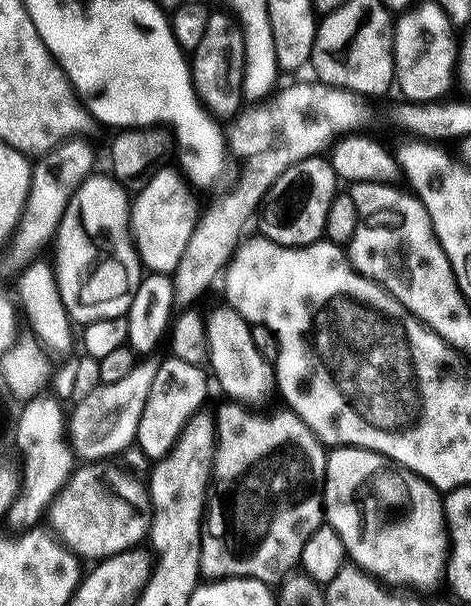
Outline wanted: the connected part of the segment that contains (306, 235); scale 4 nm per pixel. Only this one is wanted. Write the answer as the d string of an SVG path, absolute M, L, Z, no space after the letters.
M312 156L291 165L269 187L259 209L260 235L288 248L315 244L325 235L327 210L339 191L339 181L332 163L321 156Z

